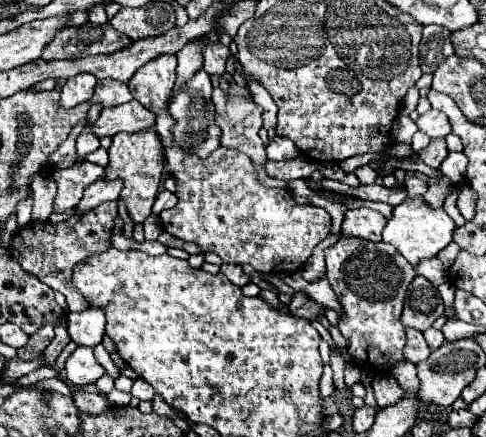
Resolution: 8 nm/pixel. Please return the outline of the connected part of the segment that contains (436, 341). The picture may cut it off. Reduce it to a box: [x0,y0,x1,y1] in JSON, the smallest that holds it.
[423,327,445,351]

